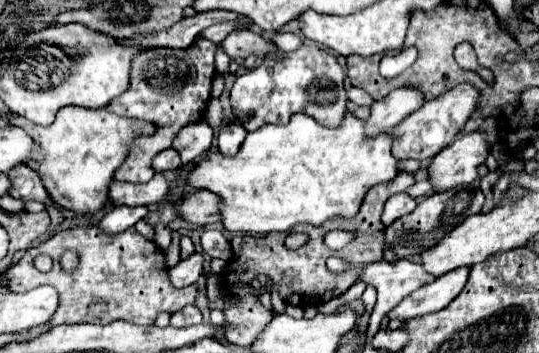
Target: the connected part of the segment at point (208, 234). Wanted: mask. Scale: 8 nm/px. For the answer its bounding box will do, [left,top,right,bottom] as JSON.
[201,230,231,260]

